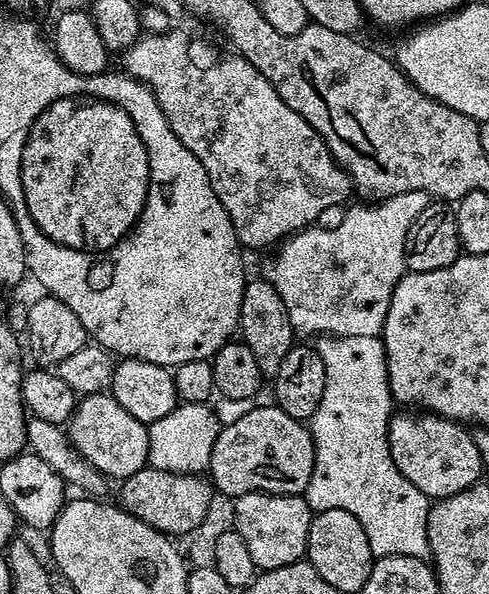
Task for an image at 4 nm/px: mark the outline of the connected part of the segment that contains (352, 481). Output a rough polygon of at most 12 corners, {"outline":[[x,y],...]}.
{"outline":[[320,335],[302,494],[373,558],[431,558],[430,499],[388,446],[383,340]]}

